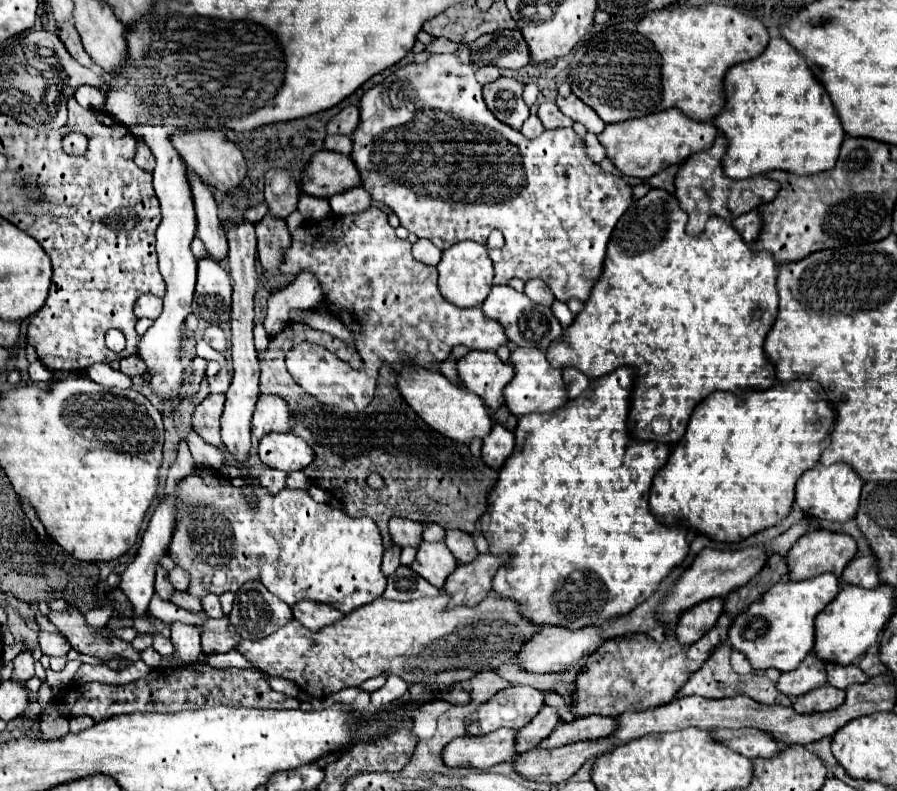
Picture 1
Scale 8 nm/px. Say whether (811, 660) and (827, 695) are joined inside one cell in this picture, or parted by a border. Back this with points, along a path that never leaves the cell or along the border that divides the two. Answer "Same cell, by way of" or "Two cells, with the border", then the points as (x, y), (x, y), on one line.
Two cells, with the border (793, 700), (800, 695), (809, 693), (812, 689), (817, 689), (827, 684)

